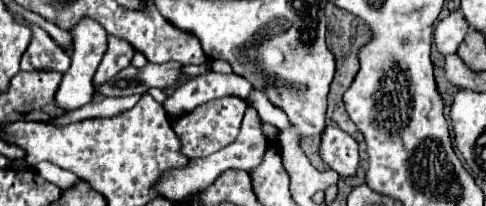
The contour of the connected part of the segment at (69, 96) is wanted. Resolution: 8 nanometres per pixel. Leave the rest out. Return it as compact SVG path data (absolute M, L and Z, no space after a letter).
M81 18L73 28L71 28L71 36L73 36L73 54L71 54L71 68L63 74L63 82L59 86L57 92L57 102L59 106L63 106L65 110L77 110L89 102L93 102L95 90L93 90L93 74L107 50L107 32L103 30L103 26L91 18Z

